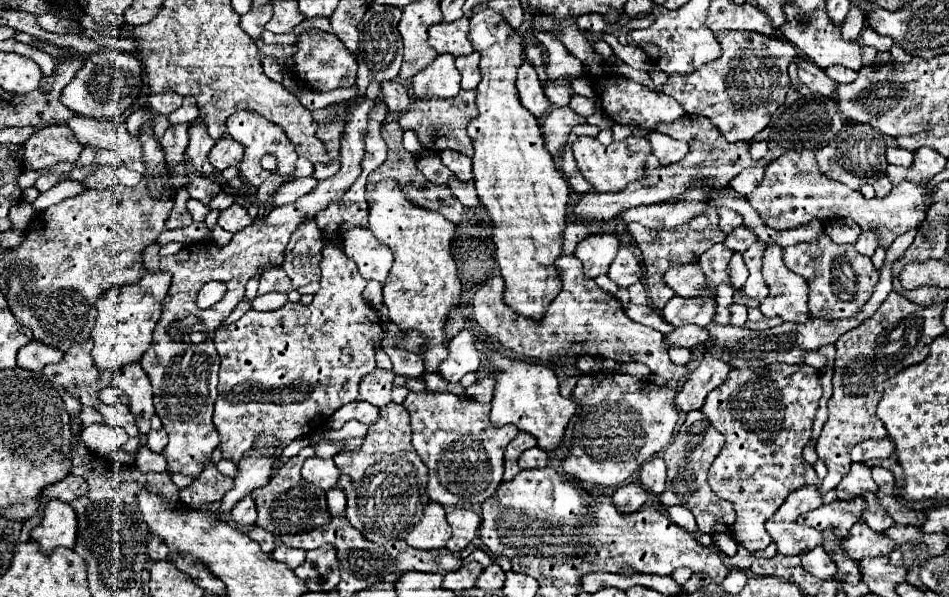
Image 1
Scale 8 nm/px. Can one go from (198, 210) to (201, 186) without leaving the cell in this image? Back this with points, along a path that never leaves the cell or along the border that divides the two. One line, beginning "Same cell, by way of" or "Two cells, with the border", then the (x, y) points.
Two cells, with the border (190, 198), (192, 198), (193, 200), (201, 201), (202, 203), (204, 203), (204, 205), (208, 206)

